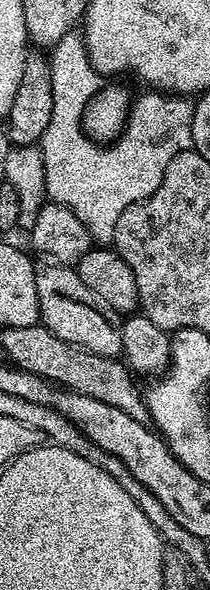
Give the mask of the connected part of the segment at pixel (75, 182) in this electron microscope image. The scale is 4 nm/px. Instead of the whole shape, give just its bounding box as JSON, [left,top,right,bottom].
[38,31,194,246]

